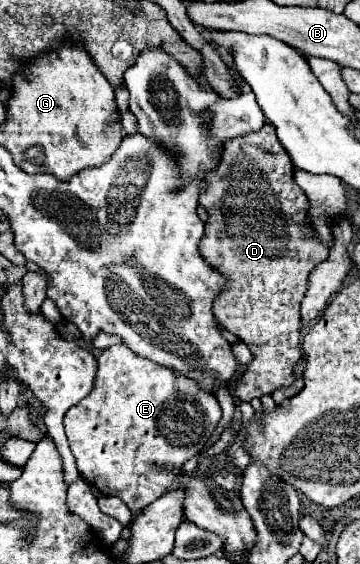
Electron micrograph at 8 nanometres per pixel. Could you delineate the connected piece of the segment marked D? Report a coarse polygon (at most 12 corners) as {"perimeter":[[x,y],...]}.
{"perimeter":[[273,124],[223,144],[199,204],[239,400],[293,384],[329,248]]}

